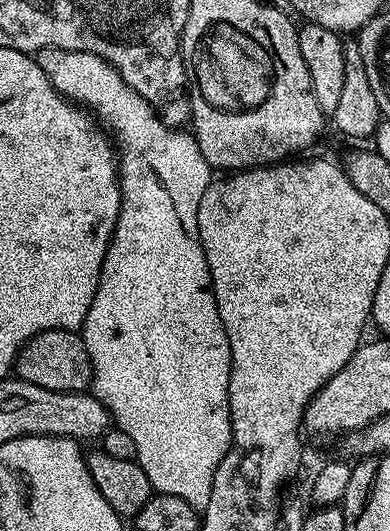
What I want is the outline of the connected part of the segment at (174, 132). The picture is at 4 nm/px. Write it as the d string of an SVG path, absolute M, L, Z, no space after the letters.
M42 49L35 54L35 58L38 67L42 67L46 79L50 79L52 86L63 97L68 98L77 106L91 111L99 118L103 128L114 138L114 148L118 154L120 214L116 230L112 233L112 242L109 243L104 256L100 281L96 284L94 299L90 303L90 311L86 311L86 319L82 326L82 336L92 364L90 392L93 397L97 397L107 407L115 428L126 431L126 435L130 435L130 439L134 439L136 462L142 467L142 471L146 471L146 479L150 479L153 490L156 493L178 495L178 499L186 499L186 503L190 503L190 507L202 511L206 507L206 503L210 503L210 487L214 483L214 471L218 471L218 463L222 463L222 459L232 446L232 420L230 419L230 399L228 398L230 371L232 370L230 339L226 339L226 327L222 327L222 319L218 315L218 303L214 299L210 271L198 235L198 203L202 203L202 195L206 195L209 185L214 180L214 170L206 163L195 136L183 128L167 125L158 116L152 105L146 103L146 99L142 99L142 95L138 95L138 91L134 91L121 79L116 68L110 63L106 63L106 59L82 51L66 51L65 49Z

